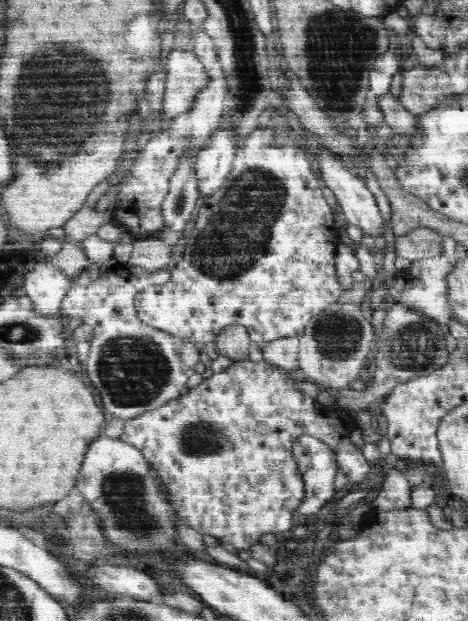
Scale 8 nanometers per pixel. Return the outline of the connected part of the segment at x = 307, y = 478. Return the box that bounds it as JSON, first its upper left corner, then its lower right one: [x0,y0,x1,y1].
[292,435,338,519]

